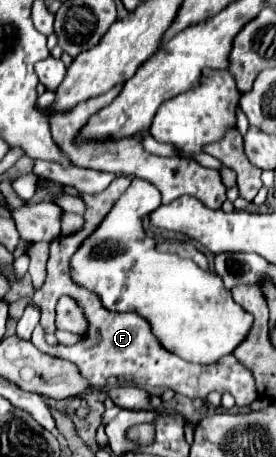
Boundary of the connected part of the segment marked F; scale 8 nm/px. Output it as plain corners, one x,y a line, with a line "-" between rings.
116,177
108,189
100,191
100,193
80,193
80,199
86,205
84,211
84,225
80,231
72,233
72,235
58,235
52,243
50,243
50,255
48,255
48,263
46,263
46,281
44,285
38,289
38,297
44,297
44,327
48,333
54,333
54,307
58,297
68,295
72,297
84,311
84,317
88,321
88,329
84,333
84,339
80,343
76,343
74,347
68,345
48,345
44,341
44,331
38,325
32,333
32,343
42,351
52,355
62,357
62,359
72,361
80,374
86,378
92,386
101,387
110,375
118,377
120,383
134,383
134,385
154,385
154,387
168,387
174,389
176,393
182,393
190,399
206,399
206,395
210,391
218,391
218,393
232,393
232,397
236,399
236,405
240,407
248,407
256,397
256,385
254,385
254,377
252,371
248,371
240,361
236,361
234,355
224,355
220,357
216,363
212,365
190,365
188,361
184,363
180,357
174,357
172,353
168,353
158,341
156,337
152,337
152,331
148,329
148,323
142,317
136,317
134,313
108,313
98,301
96,297
92,297
92,293
88,293
86,289
80,289
78,285
72,285
70,273
68,273
68,261
72,257
72,253
76,253
76,249
80,247
80,243
84,241
84,237
88,237
88,233
92,233
92,229
96,229
96,225
106,217
106,213
112,209
112,205
118,201
118,197
128,189
130,179
128,177

